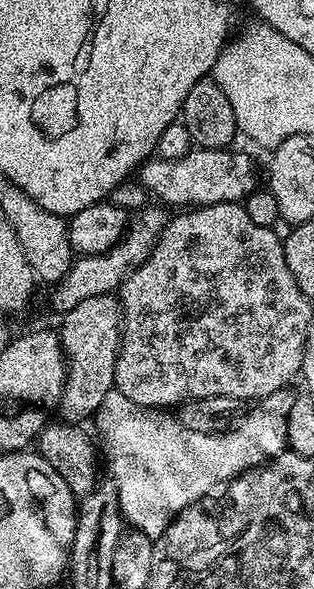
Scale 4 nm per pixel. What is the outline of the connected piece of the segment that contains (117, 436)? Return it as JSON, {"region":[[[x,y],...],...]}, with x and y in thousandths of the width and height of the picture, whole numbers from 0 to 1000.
{"region":[[[924,657],[873,664],[869,674],[924,674],[924,688],[898,701],[847,694],[860,688],[850,674],[806,686],[771,711],[768,708],[717,732],[631,733],[602,730],[573,718],[567,708],[522,694],[471,693],[411,677],[376,660],[357,659],[331,671],[293,715],[306,718],[309,740],[334,781],[344,779],[350,810],[373,827],[373,844],[392,879],[430,898],[500,915],[545,886],[599,859],[659,846],[682,827],[697,829],[739,817],[761,805],[812,796],[908,767],[914,761],[917,703],[949,672]]]}

